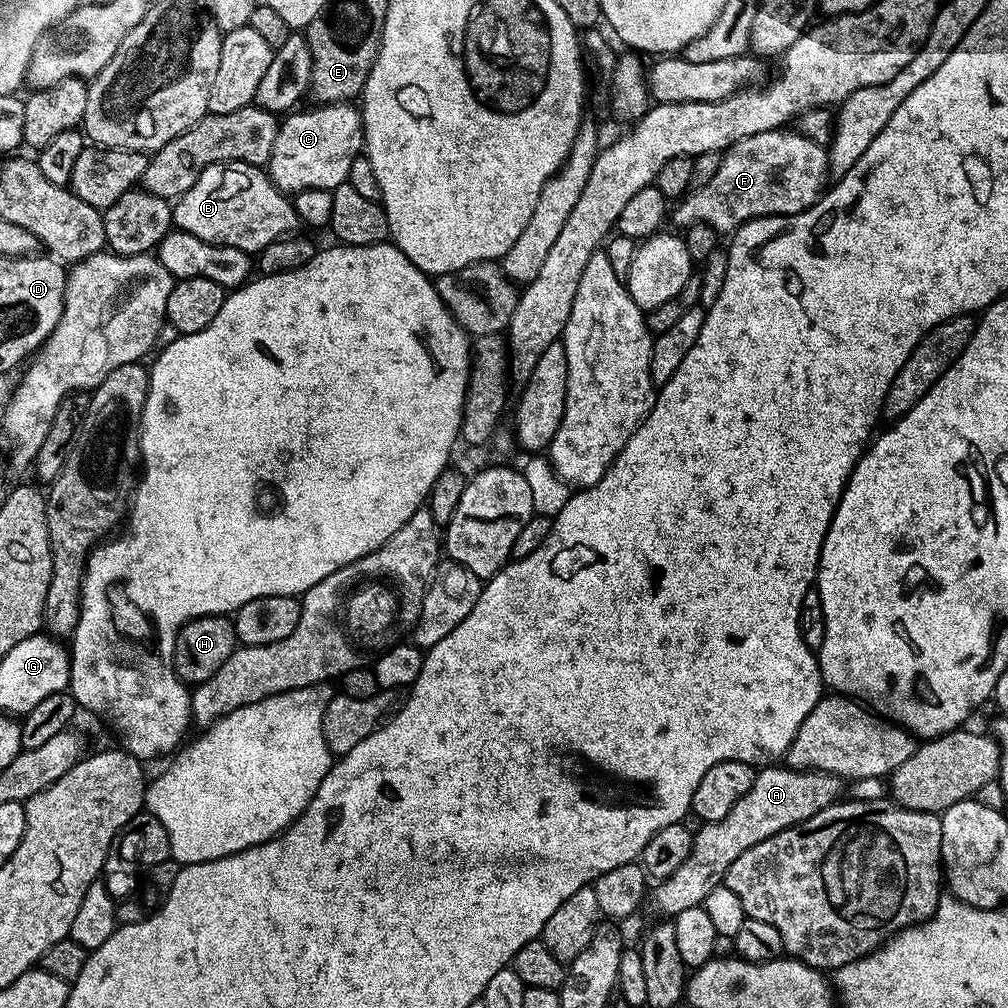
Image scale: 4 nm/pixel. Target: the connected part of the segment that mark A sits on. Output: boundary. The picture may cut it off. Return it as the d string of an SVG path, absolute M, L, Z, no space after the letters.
M787 766L761 767L756 772L750 790L742 794L738 802L734 802L726 818L718 822L701 823L700 829L695 829L690 858L686 858L686 862L682 862L674 874L651 889L650 904L652 900L653 906L664 918L675 918L682 914L682 910L690 910L690 906L703 905L706 894L723 884L726 870L730 870L730 865L745 850L750 850L750 846L758 846L758 842L766 842L766 838L782 830L797 827L802 821L837 803L841 796L841 777L829 772L797 770Z

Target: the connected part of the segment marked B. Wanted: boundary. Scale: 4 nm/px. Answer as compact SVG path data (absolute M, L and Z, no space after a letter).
M218 162L206 166L202 174L172 204L172 223L202 242L234 246L249 254L258 254L270 242L295 233L301 227L291 199L276 187L263 167L246 162Z

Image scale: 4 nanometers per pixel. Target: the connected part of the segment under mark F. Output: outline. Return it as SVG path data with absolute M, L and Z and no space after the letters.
M775 128L762 134L750 134L750 138L742 138L724 149L714 178L710 178L706 186L691 189L671 209L670 220L680 230L705 224L718 234L731 234L754 218L804 212L820 199L829 180L825 145L795 130Z

